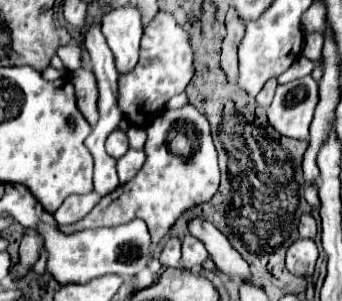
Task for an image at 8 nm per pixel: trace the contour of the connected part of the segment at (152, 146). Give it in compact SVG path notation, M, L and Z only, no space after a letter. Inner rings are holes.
M190 104L178 110L166 110L154 120L154 124L150 124L146 132L146 162L142 164L138 174L130 182L106 194L88 216L74 224L60 226L62 232L118 226L134 218L142 218L148 224L152 244L158 244L184 212L208 202L216 194L220 184L220 170L216 148L210 136L210 124L204 114L200 114Z

